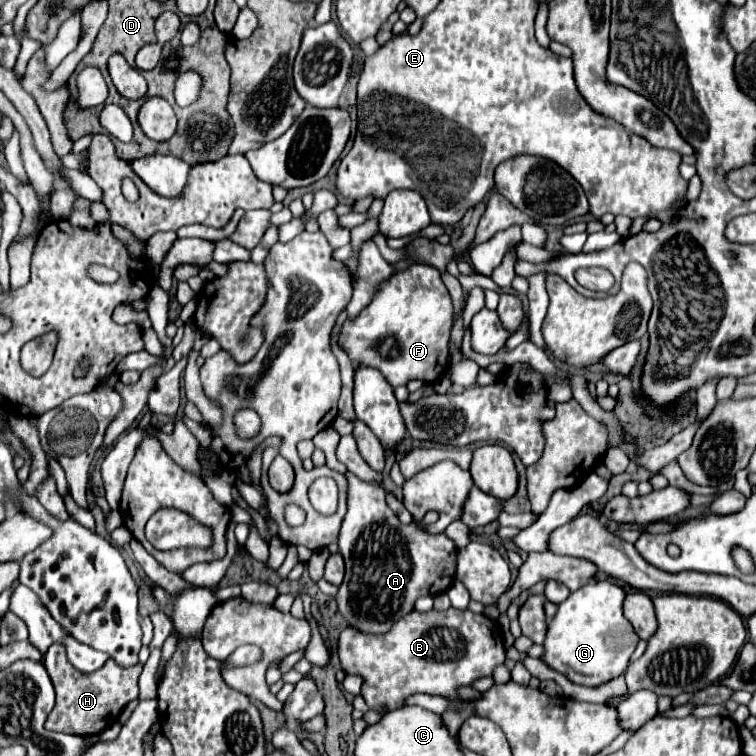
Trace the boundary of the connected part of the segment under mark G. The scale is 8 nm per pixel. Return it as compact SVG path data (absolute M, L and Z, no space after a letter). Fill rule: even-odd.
M610 579L592 581L574 591L558 605L558 613L548 625L542 659L572 683L586 687L596 687L618 677L628 667L628 659L638 645L638 635L622 611L624 599L624 587Z

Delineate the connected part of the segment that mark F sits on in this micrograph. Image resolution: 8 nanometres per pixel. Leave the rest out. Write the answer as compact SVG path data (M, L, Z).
M414 263L408 269L396 271L390 279L382 281L370 305L364 307L358 317L346 319L342 323L338 333L338 345L354 363L378 369L392 387L406 385L412 379L432 383L448 367L450 329L452 329L452 299L446 285L442 283L440 273L430 265Z

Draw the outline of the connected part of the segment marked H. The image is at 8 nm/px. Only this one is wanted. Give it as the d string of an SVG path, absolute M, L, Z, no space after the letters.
M54 643L44 655L44 667L56 689L56 705L44 725L48 731L62 731L82 737L98 735L118 721L118 715L128 701L138 697L138 677L142 673L140 663L134 667L118 667L114 659L108 659L100 671L82 673L66 659L66 649L60 643Z

